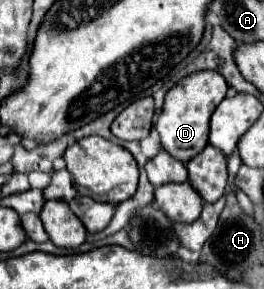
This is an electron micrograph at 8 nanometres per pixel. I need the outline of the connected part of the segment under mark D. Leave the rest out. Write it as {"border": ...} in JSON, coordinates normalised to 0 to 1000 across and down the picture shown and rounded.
{"border":[[[822,246],[723,253],[723,260],[693,266],[663,301],[640,308],[587,439],[610,474],[617,516],[648,543],[708,564],[716,550],[731,550],[731,536],[769,522],[769,509],[784,502],[799,391],[852,343],[852,322],[860,322],[860,287]]]}

